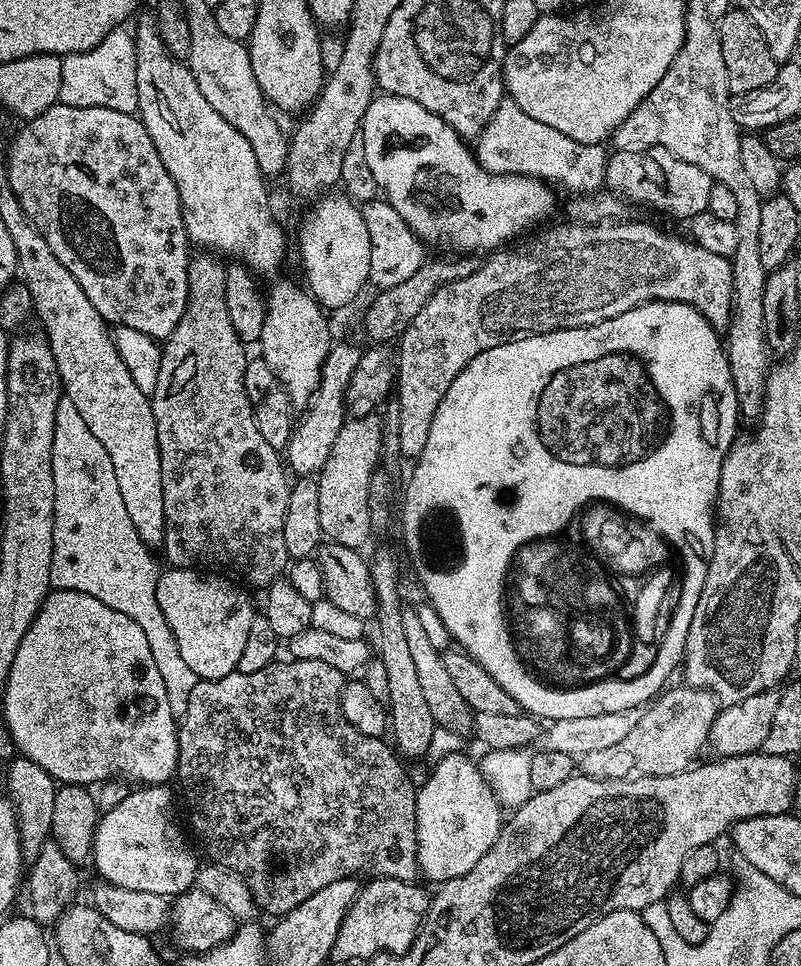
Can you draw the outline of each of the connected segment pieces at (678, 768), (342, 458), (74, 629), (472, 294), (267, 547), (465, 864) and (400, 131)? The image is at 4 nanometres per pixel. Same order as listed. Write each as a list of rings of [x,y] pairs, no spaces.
[[[669,687],[661,692],[641,711],[638,726],[634,726],[622,742],[583,756],[578,764],[579,771],[599,780],[633,780],[687,772],[697,763],[696,755],[709,743],[718,701],[715,694],[704,688],[683,687]]]
[[[379,415],[354,416],[345,419],[338,439],[330,450],[330,458],[318,473],[318,515],[325,537],[333,544],[363,549],[363,544],[374,536],[370,526],[370,490],[374,487],[372,475],[382,464],[382,420]]]
[[[61,588],[49,591],[47,598],[42,602],[34,622],[30,622],[30,630],[22,638],[18,646],[18,655],[14,657],[14,666],[10,666],[10,678],[3,685],[4,716],[3,723],[8,726],[8,733],[16,743],[17,753],[21,757],[36,763],[60,784],[82,784],[93,786],[108,780],[111,776],[121,776],[129,780],[132,786],[147,786],[150,784],[169,783],[176,775],[178,762],[178,718],[170,710],[170,702],[166,698],[166,686],[162,683],[162,674],[158,674],[158,666],[154,666],[154,654],[150,654],[150,646],[146,643],[146,630],[126,618],[126,614],[118,614],[118,610],[110,610],[98,598],[90,598],[90,594],[78,594],[78,590],[62,590]]]
[[[625,219],[623,222],[605,222],[600,224],[565,222],[566,224],[560,224],[557,228],[545,227],[543,229],[545,232],[541,236],[536,236],[533,240],[525,239],[523,242],[520,242],[525,242],[525,244],[517,243],[515,246],[508,246],[503,250],[493,251],[485,259],[489,260],[485,264],[483,261],[474,274],[470,274],[466,278],[458,278],[454,282],[450,282],[436,290],[430,298],[430,302],[426,302],[426,306],[422,306],[422,311],[415,316],[414,322],[410,322],[410,326],[406,326],[406,330],[398,338],[400,352],[398,348],[398,371],[394,388],[394,406],[400,412],[400,417],[398,418],[398,438],[400,439],[401,457],[412,456],[411,458],[419,458],[422,450],[426,450],[426,438],[430,438],[430,422],[434,422],[434,414],[438,410],[438,402],[442,402],[442,398],[446,398],[446,390],[450,390],[450,382],[454,382],[454,378],[458,378],[460,371],[474,358],[478,358],[478,354],[482,354],[482,350],[490,350],[494,346],[502,346],[506,342],[514,342],[520,339],[521,336],[537,336],[547,332],[556,332],[559,328],[585,328],[603,320],[618,318],[618,314],[626,314],[626,310],[634,310],[638,306],[650,303],[651,300],[669,300],[670,302],[689,304],[694,306],[694,310],[701,312],[717,330],[728,328],[732,322],[731,259],[727,256],[710,254],[710,250],[702,250],[702,246],[689,242],[685,237],[684,241],[682,237],[671,236],[670,233],[663,232],[662,229],[655,228],[652,224],[639,224],[638,221],[630,219]]]
[[[208,250],[196,255],[193,255],[188,262],[188,305],[178,326],[174,326],[168,339],[163,341],[158,386],[154,386],[150,397],[154,410],[154,422],[158,430],[158,450],[162,462],[162,506],[166,506],[166,534],[162,553],[164,552],[165,558],[169,560],[168,564],[173,568],[211,570],[213,573],[227,574],[245,585],[253,584],[254,587],[264,590],[272,581],[281,579],[282,573],[290,563],[286,550],[286,538],[282,538],[282,522],[286,522],[286,502],[290,502],[289,473],[286,471],[285,461],[278,449],[270,446],[270,442],[266,442],[266,438],[262,438],[262,434],[258,430],[258,422],[254,422],[250,398],[246,398],[244,379],[250,356],[249,353],[244,353],[247,352],[246,346],[238,338],[238,334],[234,334],[234,325],[231,324],[230,314],[226,310],[225,261]]]
[[[444,756],[436,764],[436,773],[416,793],[416,821],[418,822],[418,862],[421,873],[435,882],[458,878],[494,846],[502,827],[502,805],[490,786],[482,778],[479,767],[464,756]]]
[[[380,94],[372,99],[370,106],[366,110],[364,120],[360,124],[359,134],[362,142],[366,146],[366,161],[370,166],[373,174],[374,182],[377,184],[379,191],[382,193],[383,199],[388,202],[402,216],[406,222],[406,226],[413,231],[413,234],[425,245],[441,244],[444,248],[453,248],[456,254],[483,254],[491,253],[493,250],[499,249],[505,242],[515,241],[517,238],[523,237],[527,228],[532,228],[535,224],[543,225],[548,215],[556,208],[556,196],[553,185],[539,180],[536,176],[506,176],[499,172],[488,172],[476,160],[475,151],[471,147],[468,148],[465,141],[457,134],[450,125],[442,118],[438,118],[438,114],[434,114],[430,110],[426,110],[426,106],[418,106],[418,102],[414,102],[410,98],[402,98],[391,94]]]

